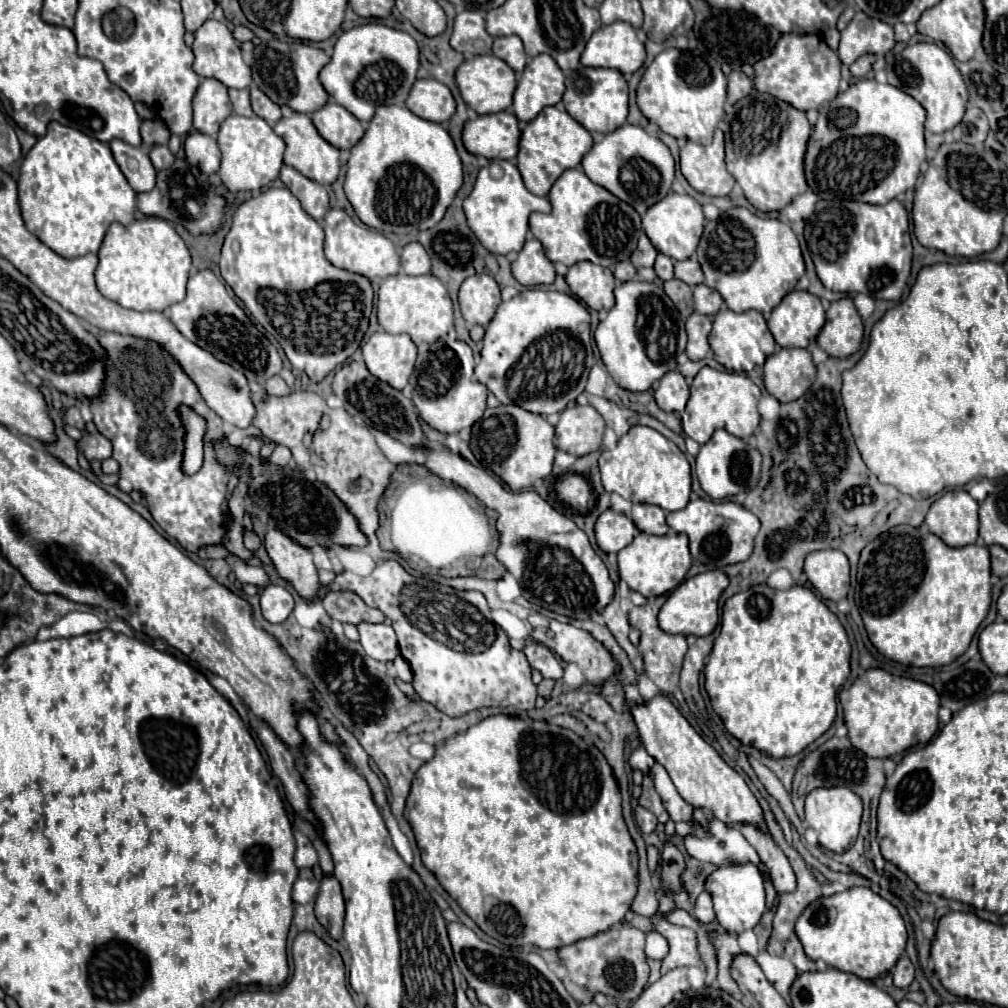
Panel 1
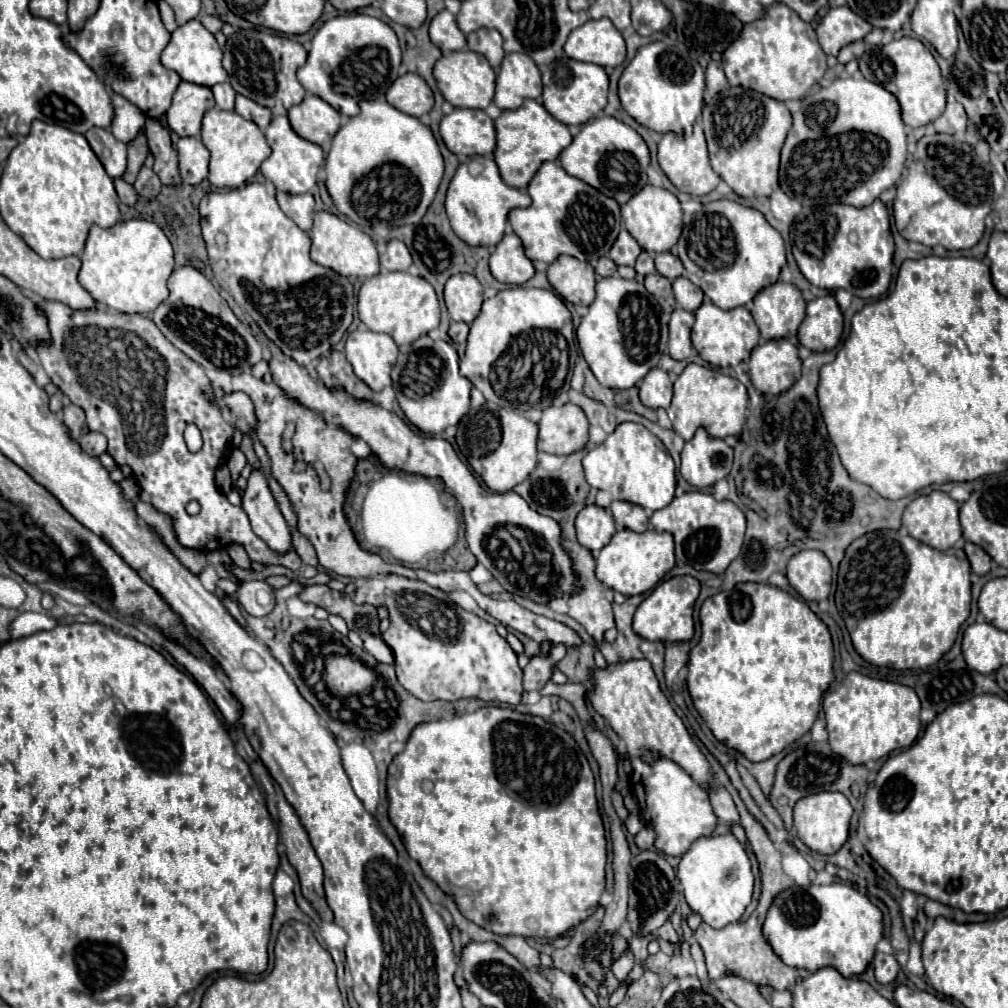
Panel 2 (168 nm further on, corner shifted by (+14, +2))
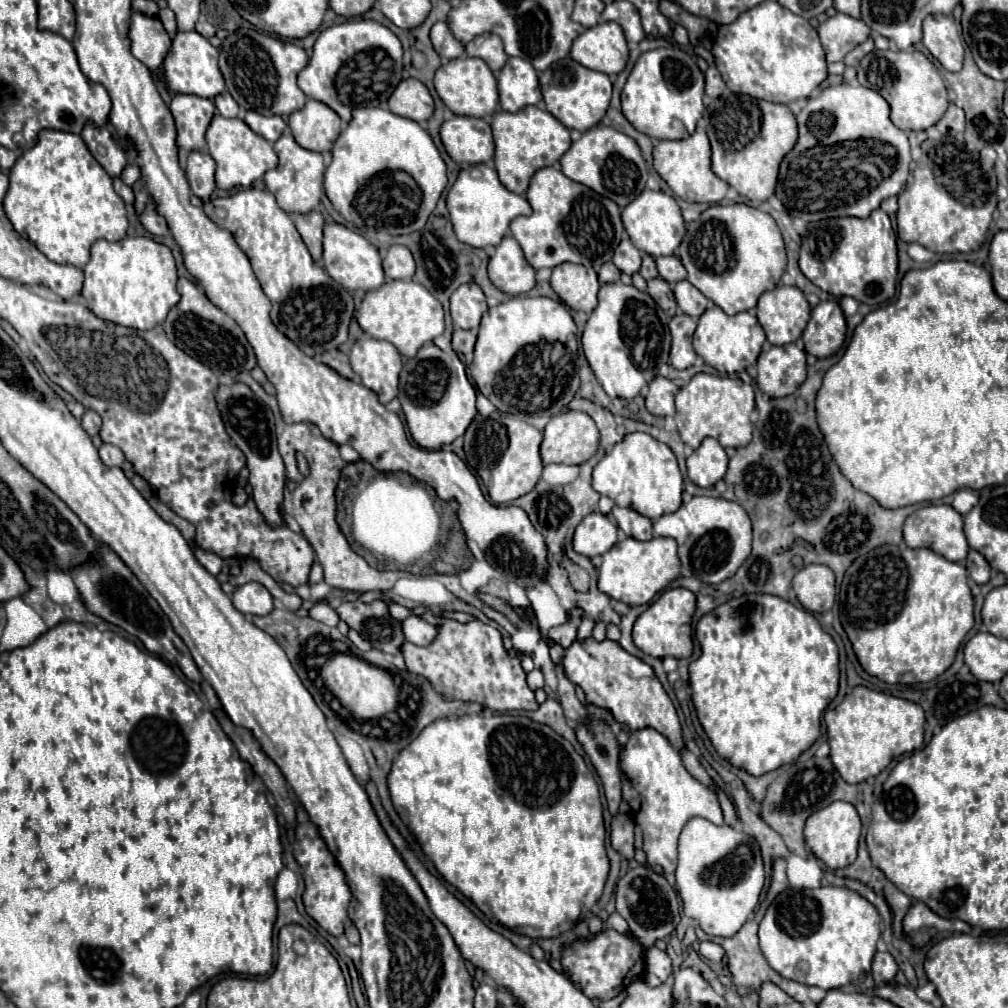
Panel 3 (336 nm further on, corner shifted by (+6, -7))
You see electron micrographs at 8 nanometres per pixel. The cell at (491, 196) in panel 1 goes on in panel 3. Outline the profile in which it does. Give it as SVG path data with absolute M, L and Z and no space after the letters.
M480 163L462 169L456 183L448 191L446 197L450 221L454 225L454 233L460 241L472 247L498 245L508 231L508 225L518 215L530 215L532 207L528 201L508 189L498 179L498 173L492 164Z

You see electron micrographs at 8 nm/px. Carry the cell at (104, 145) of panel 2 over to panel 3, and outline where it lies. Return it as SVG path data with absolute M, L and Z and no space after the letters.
M88 123L88 125L84 125L80 135L82 135L84 143L88 145L90 153L94 155L94 159L104 167L104 171L110 177L120 177L122 169L128 163L128 155L124 151L124 147L116 141L112 131L106 125L98 127L98 125Z

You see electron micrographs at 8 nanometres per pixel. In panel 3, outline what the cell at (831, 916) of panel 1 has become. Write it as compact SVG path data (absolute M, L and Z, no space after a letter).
M846 887L786 889L766 909L758 937L768 965L782 977L824 991L840 989L870 973L880 939L880 915L868 899Z

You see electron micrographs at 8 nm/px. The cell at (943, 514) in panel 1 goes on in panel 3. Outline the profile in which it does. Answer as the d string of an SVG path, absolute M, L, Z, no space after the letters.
M928 505L928 507L914 511L912 515L906 517L902 533L904 533L904 543L908 547L912 547L912 549L928 547L934 553L938 553L944 559L954 561L954 563L962 563L970 549L968 541L964 537L964 531L962 531L962 515L950 505Z

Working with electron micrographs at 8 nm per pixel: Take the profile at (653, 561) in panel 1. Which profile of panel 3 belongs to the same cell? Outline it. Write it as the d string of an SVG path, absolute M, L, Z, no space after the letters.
M626 537L618 541L604 557L598 567L598 589L608 597L626 603L628 607L650 603L660 591L680 575L680 559L676 541L670 537L654 537L652 541L636 541Z

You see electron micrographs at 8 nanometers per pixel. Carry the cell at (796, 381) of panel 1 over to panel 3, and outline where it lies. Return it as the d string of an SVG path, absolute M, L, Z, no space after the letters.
M796 343L772 345L758 357L756 383L770 397L792 395L806 379L806 353Z

